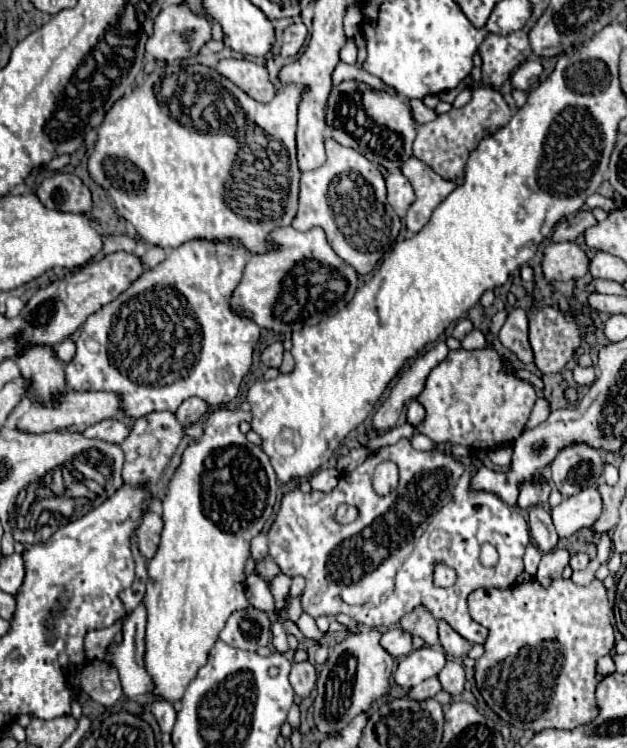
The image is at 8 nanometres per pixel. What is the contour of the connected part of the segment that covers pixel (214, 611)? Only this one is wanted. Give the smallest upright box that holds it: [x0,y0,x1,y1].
[144,407,278,703]

